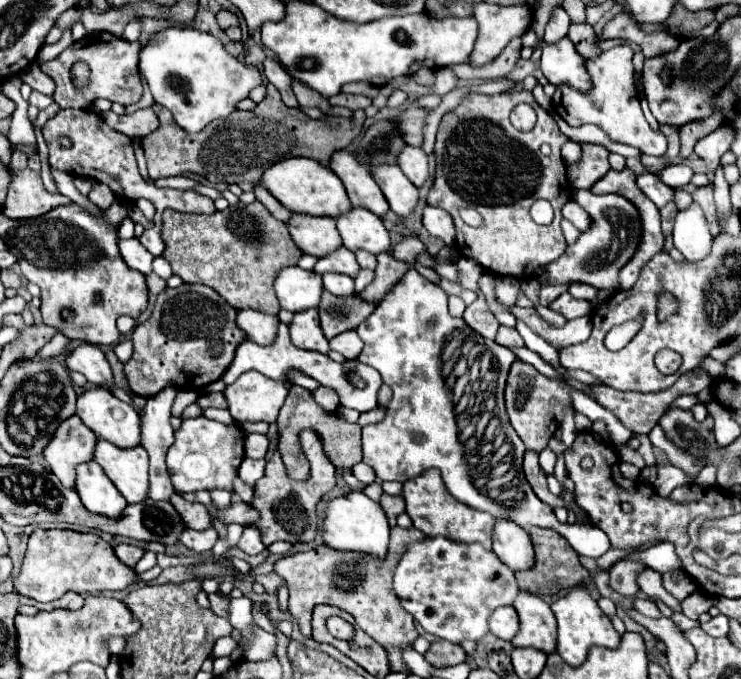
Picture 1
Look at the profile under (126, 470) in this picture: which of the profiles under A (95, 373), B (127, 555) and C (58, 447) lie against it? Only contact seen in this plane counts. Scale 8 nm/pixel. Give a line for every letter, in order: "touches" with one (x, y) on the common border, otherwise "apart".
A: apart
B: apart
C: touches (94, 449)

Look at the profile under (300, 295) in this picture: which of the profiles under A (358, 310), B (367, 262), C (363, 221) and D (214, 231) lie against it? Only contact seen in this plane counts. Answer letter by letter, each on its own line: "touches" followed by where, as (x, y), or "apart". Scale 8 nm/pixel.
A: touches (320, 298)
B: apart
C: apart
D: touches (273, 284)

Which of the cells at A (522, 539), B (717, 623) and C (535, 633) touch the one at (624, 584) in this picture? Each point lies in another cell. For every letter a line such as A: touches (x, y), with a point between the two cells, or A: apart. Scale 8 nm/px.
A: apart
B: apart
C: apart

